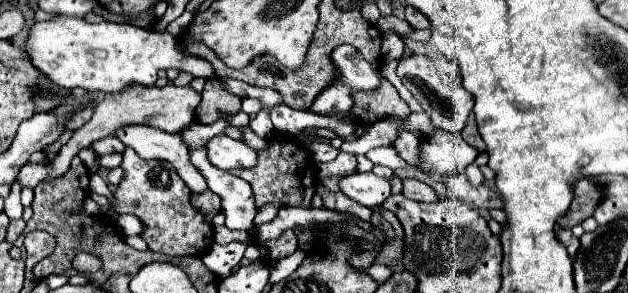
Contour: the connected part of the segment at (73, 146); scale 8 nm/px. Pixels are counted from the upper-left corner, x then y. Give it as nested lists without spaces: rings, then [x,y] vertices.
[[[130,84],[130,88],[116,92],[116,94],[104,94],[104,98],[96,104],[92,118],[74,132],[74,136],[70,138],[70,142],[56,154],[54,160],[48,160],[48,164],[32,164],[26,162],[20,172],[18,172],[18,184],[20,188],[35,188],[40,180],[48,180],[48,178],[58,178],[62,176],[68,168],[70,168],[70,160],[78,154],[80,148],[90,148],[92,142],[104,138],[104,136],[112,136],[116,134],[118,128],[124,128],[126,124],[146,124],[146,126],[154,126],[166,132],[184,132],[192,122],[194,122],[194,110],[200,104],[200,94],[194,92],[190,86],[178,88],[174,84],[166,84],[164,88],[158,86],[150,86],[150,88],[142,88],[142,84]]]

